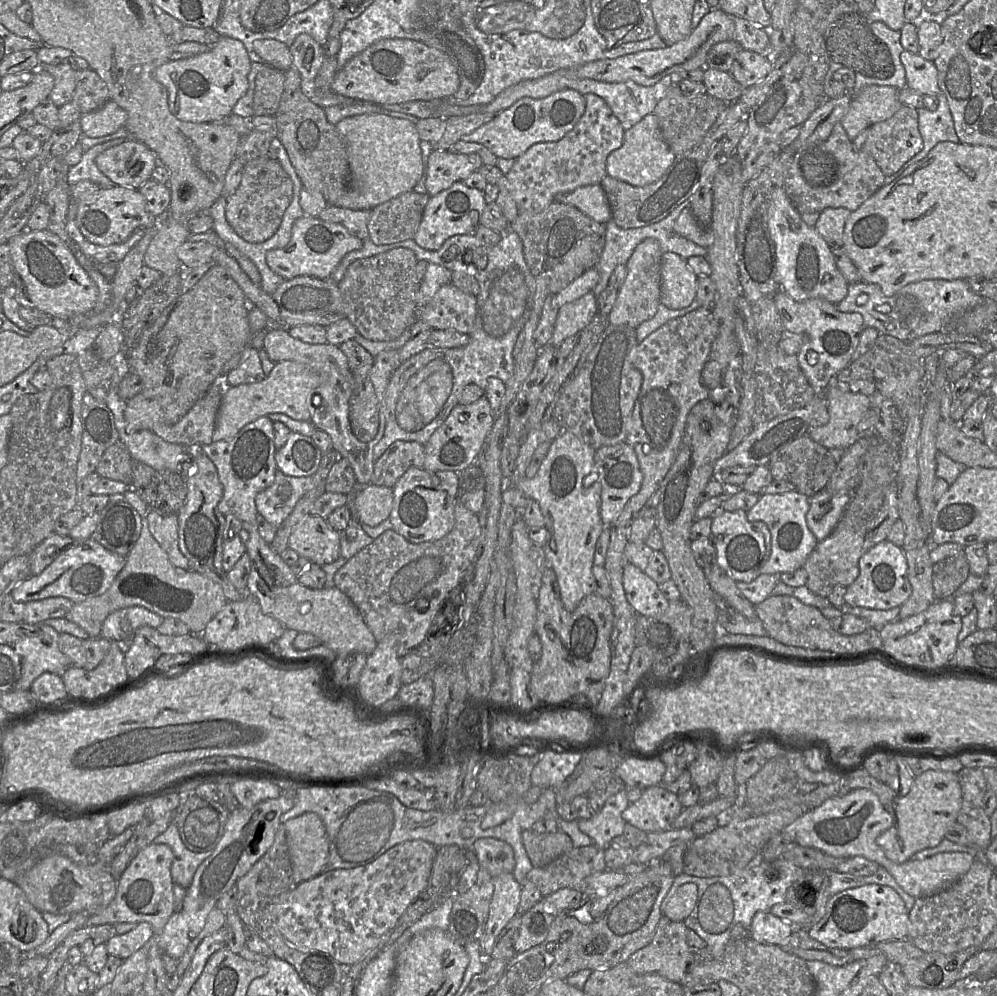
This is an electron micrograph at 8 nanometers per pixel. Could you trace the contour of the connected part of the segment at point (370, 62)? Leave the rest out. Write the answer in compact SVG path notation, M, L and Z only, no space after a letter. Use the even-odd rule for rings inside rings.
M384 39L369 46L339 69L331 91L347 99L378 105L451 99L459 88L457 71L449 58L420 41Z

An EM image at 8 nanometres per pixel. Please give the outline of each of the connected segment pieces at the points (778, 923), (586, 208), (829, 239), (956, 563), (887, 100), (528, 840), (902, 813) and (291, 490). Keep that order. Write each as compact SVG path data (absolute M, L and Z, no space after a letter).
M758 911L752 918L749 936L759 943L782 945L795 931L795 928L770 911Z
M599 184L579 187L566 194L558 194L554 202L572 205L596 222L606 224L611 220L607 197Z
M826 208L819 214L815 229L831 249L841 248L844 228L851 211L846 208Z
M964 551L936 562L932 571L936 601L953 598L955 591L969 574L970 566Z
M869 85L853 95L850 106L841 119L841 124L850 140L854 140L871 125L892 117L903 104L898 98L899 90L892 86Z
M524 830L522 840L534 868L548 865L574 847L571 838L561 830L543 834Z
M927 770L914 778L911 789L905 796L899 796L896 792L895 799L885 807L892 815L894 824L877 837L876 843L890 860L904 863L917 852L940 844L945 838L948 828L957 820L961 805L962 790L958 773Z
M277 470L273 484L255 498L257 513L278 528L312 487L313 476L293 477Z

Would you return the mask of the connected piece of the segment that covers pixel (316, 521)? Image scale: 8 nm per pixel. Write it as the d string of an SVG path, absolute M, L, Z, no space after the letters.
M308 514L292 530L288 548L311 563L330 564L340 555L340 532L334 530L326 519Z

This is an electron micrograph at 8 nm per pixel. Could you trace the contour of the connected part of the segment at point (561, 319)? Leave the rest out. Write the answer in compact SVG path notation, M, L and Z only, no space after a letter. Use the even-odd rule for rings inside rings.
M593 292L564 304L559 308L549 345L559 348L566 338L579 335L597 313L597 297Z

